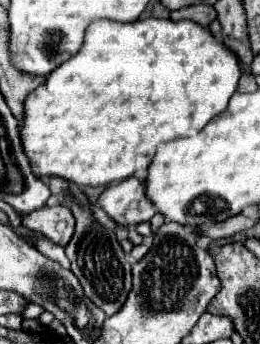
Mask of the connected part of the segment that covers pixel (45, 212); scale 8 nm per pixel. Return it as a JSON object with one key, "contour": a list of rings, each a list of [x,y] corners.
{"contour":[[[42,207],[28,215],[22,215],[22,225],[30,231],[38,231],[50,241],[66,247],[74,233],[74,215],[68,207]]]}

